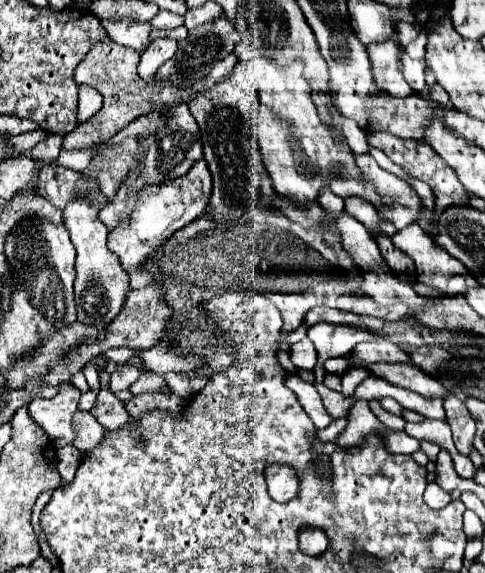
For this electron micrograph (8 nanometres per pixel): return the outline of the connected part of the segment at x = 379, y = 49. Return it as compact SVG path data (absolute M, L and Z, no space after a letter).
M384 40L366 46L370 62L372 62L372 76L376 82L378 92L394 94L394 96L408 96L410 86L406 84L402 72L400 72L400 56L402 50L396 44L396 40Z

